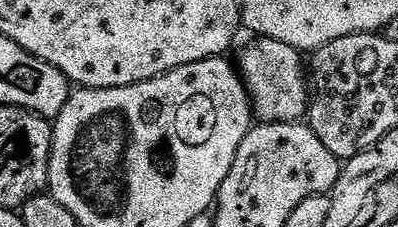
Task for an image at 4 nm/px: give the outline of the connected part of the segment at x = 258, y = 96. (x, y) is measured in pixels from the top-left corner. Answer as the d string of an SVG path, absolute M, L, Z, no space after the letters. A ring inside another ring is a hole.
M262 37L256 38L237 59L237 70L243 77L247 87L247 95L251 99L251 110L256 120L264 123L298 123L307 114L309 106L309 75L305 70L304 56L281 41L273 41Z

